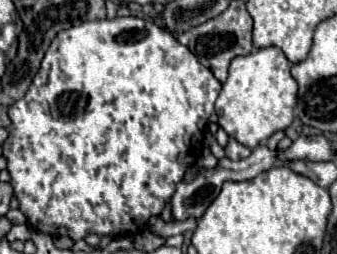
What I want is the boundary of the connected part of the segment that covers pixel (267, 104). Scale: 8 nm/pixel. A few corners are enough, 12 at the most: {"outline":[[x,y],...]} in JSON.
{"outline":[[279,47],[231,61],[219,127],[255,149],[291,125],[297,81]]}

